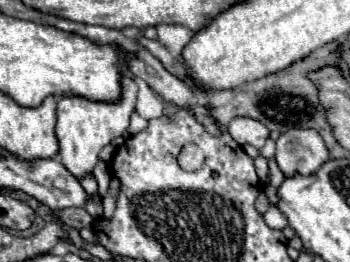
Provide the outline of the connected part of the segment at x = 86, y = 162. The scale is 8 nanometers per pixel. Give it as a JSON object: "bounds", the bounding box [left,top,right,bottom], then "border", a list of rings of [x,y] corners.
{"bounds":[56,74,138,176],"border":[[[124,74],[120,78],[124,84],[122,96],[118,102],[94,102],[82,96],[60,96],[58,98],[58,124],[56,124],[56,138],[60,142],[60,160],[62,164],[76,176],[84,176],[92,172],[92,168],[98,162],[98,152],[110,144],[114,136],[120,136],[126,132],[130,124],[130,114],[134,112],[136,106],[136,94],[138,94],[138,84],[132,76]]]}

